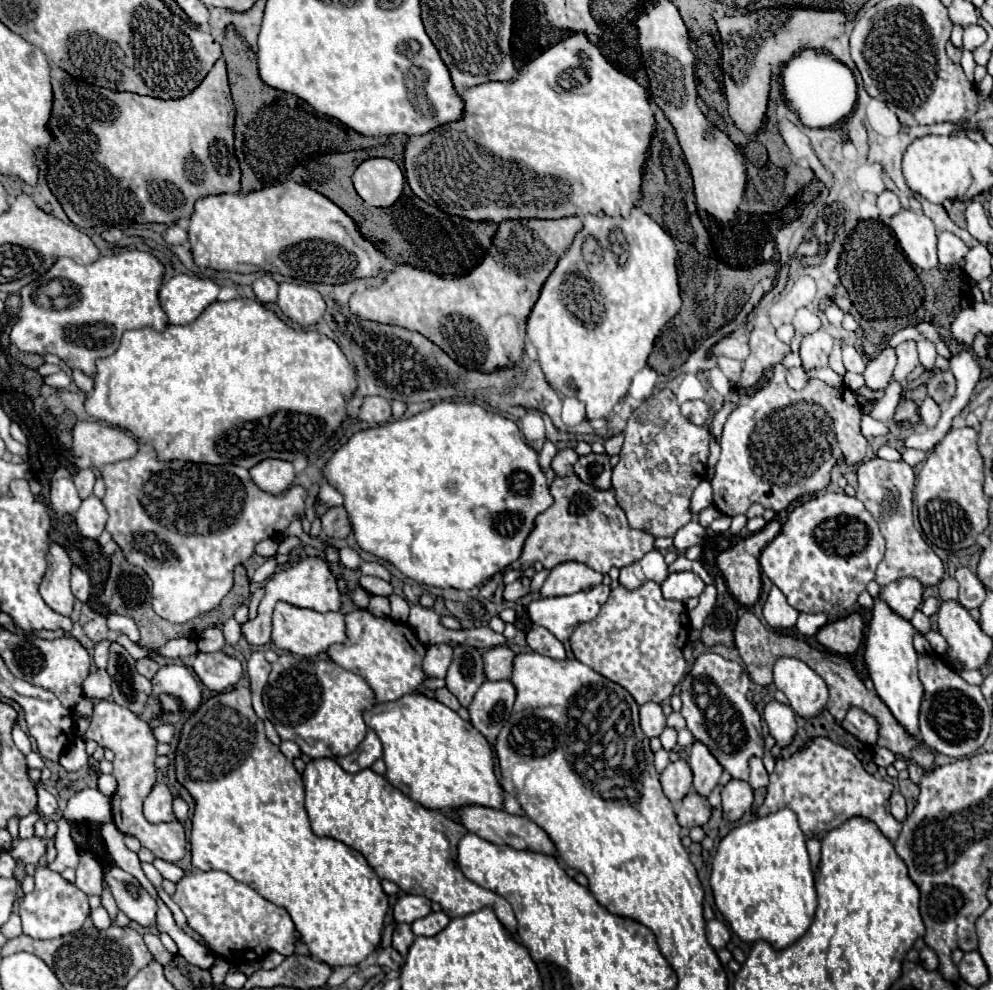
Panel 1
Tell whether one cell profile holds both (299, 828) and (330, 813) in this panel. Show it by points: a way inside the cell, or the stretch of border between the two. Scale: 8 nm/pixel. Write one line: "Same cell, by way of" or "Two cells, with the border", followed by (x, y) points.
Two cells, with the border (302, 773), (305, 791), (304, 805), (307, 809), (313, 832), (320, 837), (339, 840), (339, 842), (343, 842), (343, 844), (363, 854), (364, 857)

